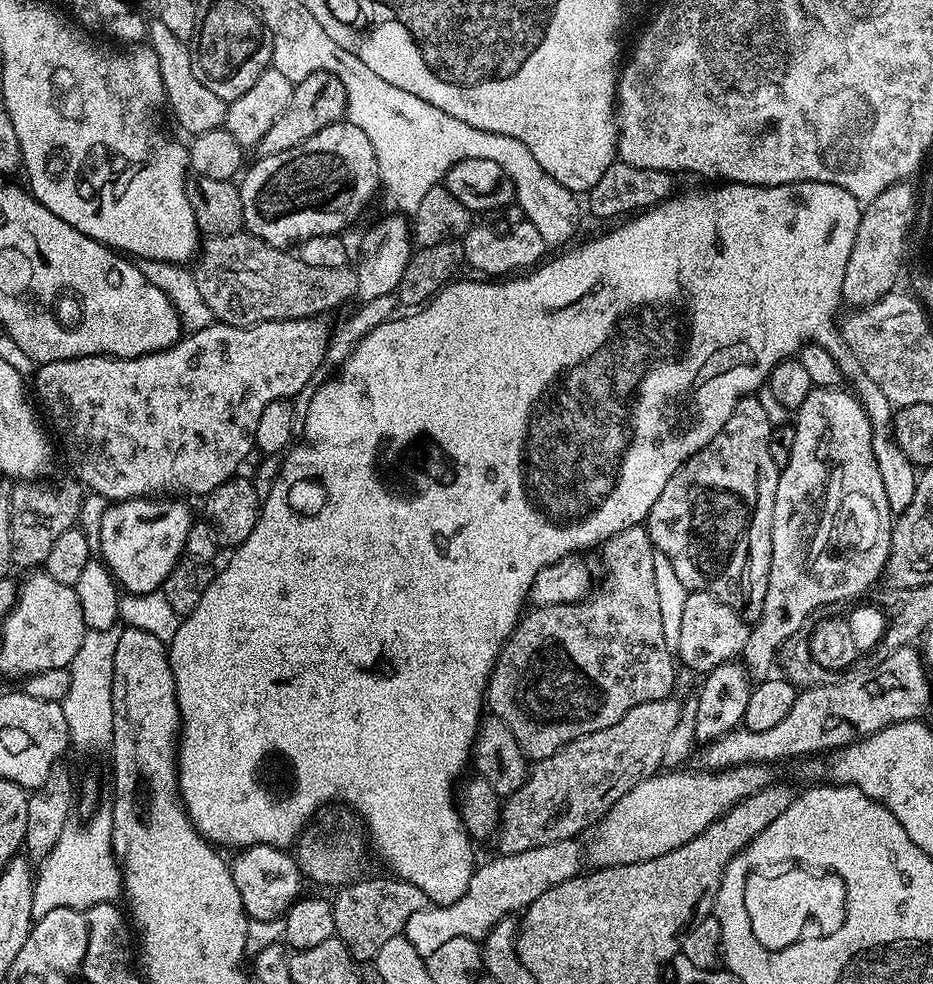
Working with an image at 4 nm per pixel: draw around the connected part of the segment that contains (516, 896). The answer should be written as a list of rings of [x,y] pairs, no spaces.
[[[576,838],[563,840],[550,846],[538,846],[534,850],[522,850],[518,854],[500,854],[497,860],[489,864],[481,863],[470,878],[470,886],[462,898],[449,904],[429,906],[423,912],[414,914],[414,918],[406,922],[402,934],[413,944],[418,954],[425,958],[452,938],[483,941],[499,920],[523,913],[525,908],[542,898],[546,890],[566,882],[581,871],[580,842]]]

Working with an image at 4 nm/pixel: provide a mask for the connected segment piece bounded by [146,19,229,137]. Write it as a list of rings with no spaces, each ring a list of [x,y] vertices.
[[[157,19],[147,25],[146,44],[158,58],[158,74],[162,74],[166,108],[167,111],[172,111],[172,116],[180,123],[181,130],[193,137],[206,130],[224,127],[229,101],[218,98],[218,94],[206,90],[206,86],[198,82],[194,75],[194,65],[190,63],[188,44],[175,37],[161,20]]]

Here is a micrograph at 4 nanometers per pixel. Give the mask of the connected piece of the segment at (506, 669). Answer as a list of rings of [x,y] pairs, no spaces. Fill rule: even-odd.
[[[644,524],[614,534],[599,545],[604,577],[601,580],[599,577],[595,591],[573,604],[533,607],[532,613],[529,611],[521,619],[500,647],[496,665],[488,675],[486,708],[510,726],[510,734],[518,738],[518,746],[522,746],[529,761],[550,758],[550,754],[574,738],[614,726],[618,718],[642,702],[666,700],[673,695],[678,664],[666,642],[666,634],[662,634],[662,610],[658,607],[658,589],[654,587],[653,551]]]

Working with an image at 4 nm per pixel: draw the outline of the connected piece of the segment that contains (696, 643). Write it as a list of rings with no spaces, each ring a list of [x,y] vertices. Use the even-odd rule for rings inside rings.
[[[689,592],[686,607],[682,609],[682,626],[678,629],[674,652],[683,667],[685,664],[692,672],[706,674],[714,670],[714,666],[735,661],[743,653],[749,631],[749,621],[709,592]]]

